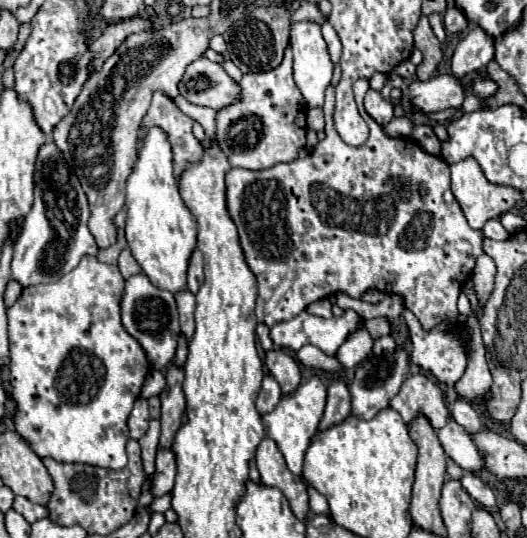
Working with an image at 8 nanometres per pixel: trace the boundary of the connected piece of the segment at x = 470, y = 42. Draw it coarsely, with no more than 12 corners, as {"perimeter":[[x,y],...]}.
{"perimeter":[[480,27],[458,41],[450,71],[456,79],[494,57],[494,41]]}

